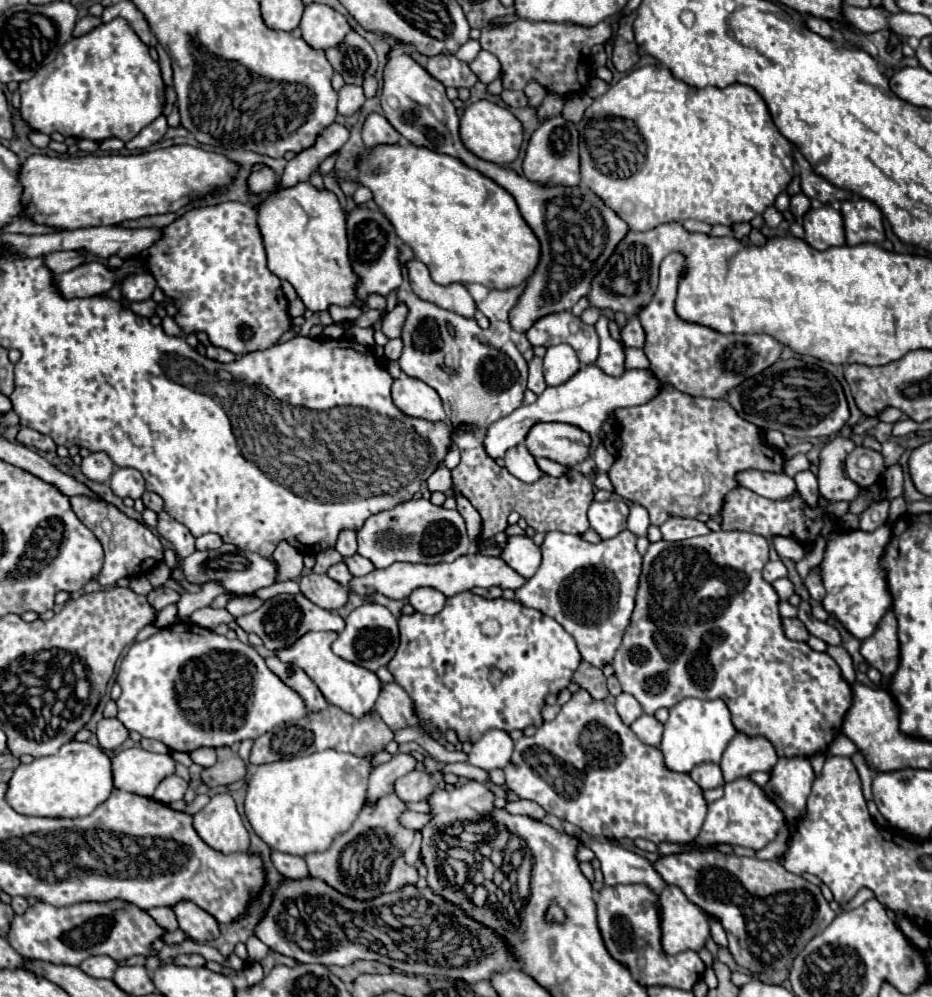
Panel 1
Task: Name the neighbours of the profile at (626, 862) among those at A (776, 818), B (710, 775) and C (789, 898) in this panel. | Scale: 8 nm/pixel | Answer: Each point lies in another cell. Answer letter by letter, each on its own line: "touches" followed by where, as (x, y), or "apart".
A: apart
B: apart
C: touches (658, 874)

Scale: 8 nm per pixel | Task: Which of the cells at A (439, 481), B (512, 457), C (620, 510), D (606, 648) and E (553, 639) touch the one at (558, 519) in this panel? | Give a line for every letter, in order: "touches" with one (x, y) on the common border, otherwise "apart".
A: touches (451, 480)
B: touches (522, 480)
C: touches (587, 515)
D: touches (562, 532)
E: apart

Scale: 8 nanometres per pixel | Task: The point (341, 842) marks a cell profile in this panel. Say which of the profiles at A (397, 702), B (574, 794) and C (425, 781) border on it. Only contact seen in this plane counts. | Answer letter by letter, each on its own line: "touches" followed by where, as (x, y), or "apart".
A: apart
B: apart
C: touches (399, 797)

